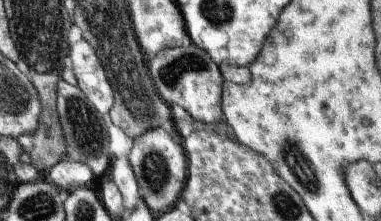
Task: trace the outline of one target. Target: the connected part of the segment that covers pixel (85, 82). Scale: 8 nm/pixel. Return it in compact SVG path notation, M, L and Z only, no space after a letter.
M83 38L74 45L69 45L68 56L73 62L73 71L80 90L99 110L99 113L110 113L115 98L113 86L96 51Z

